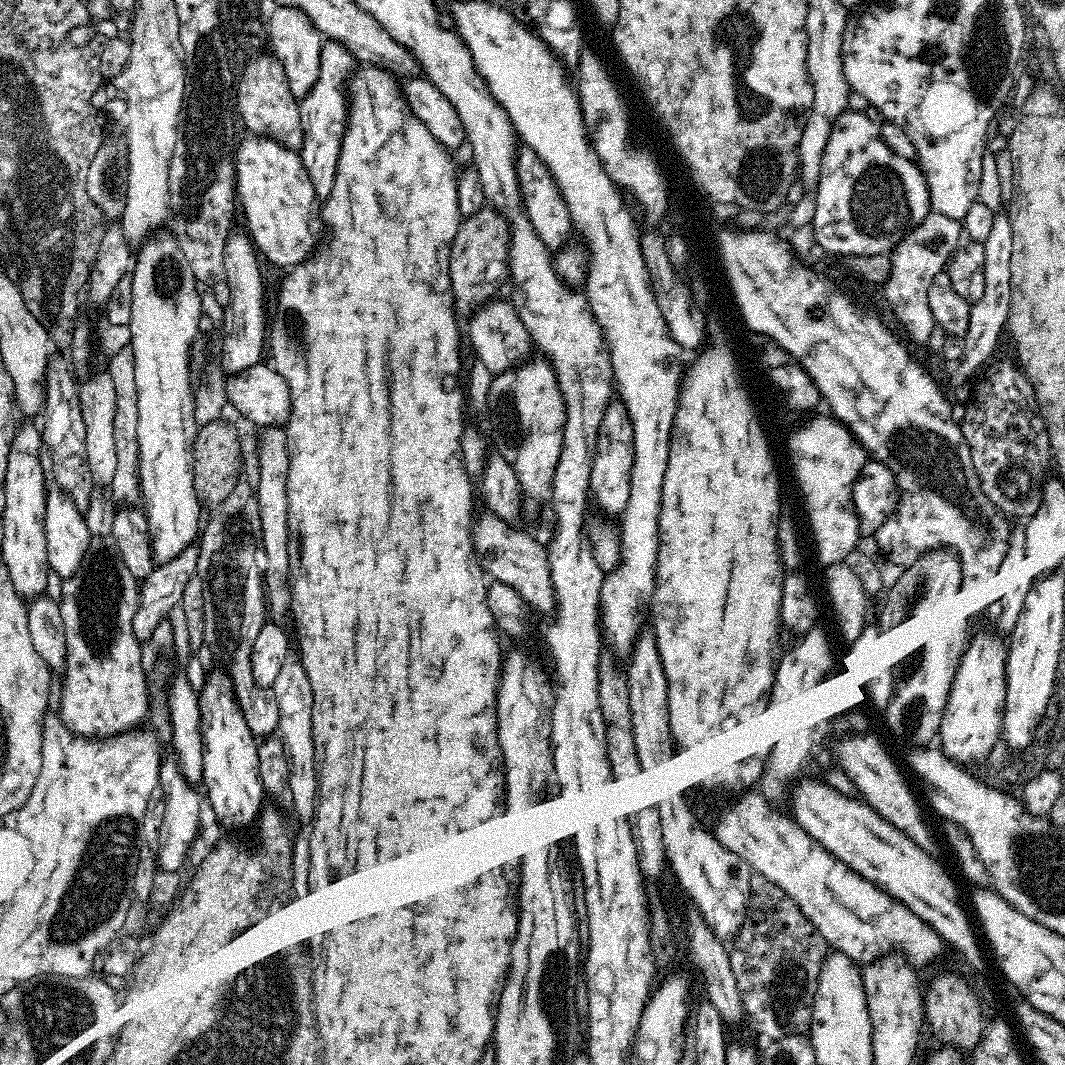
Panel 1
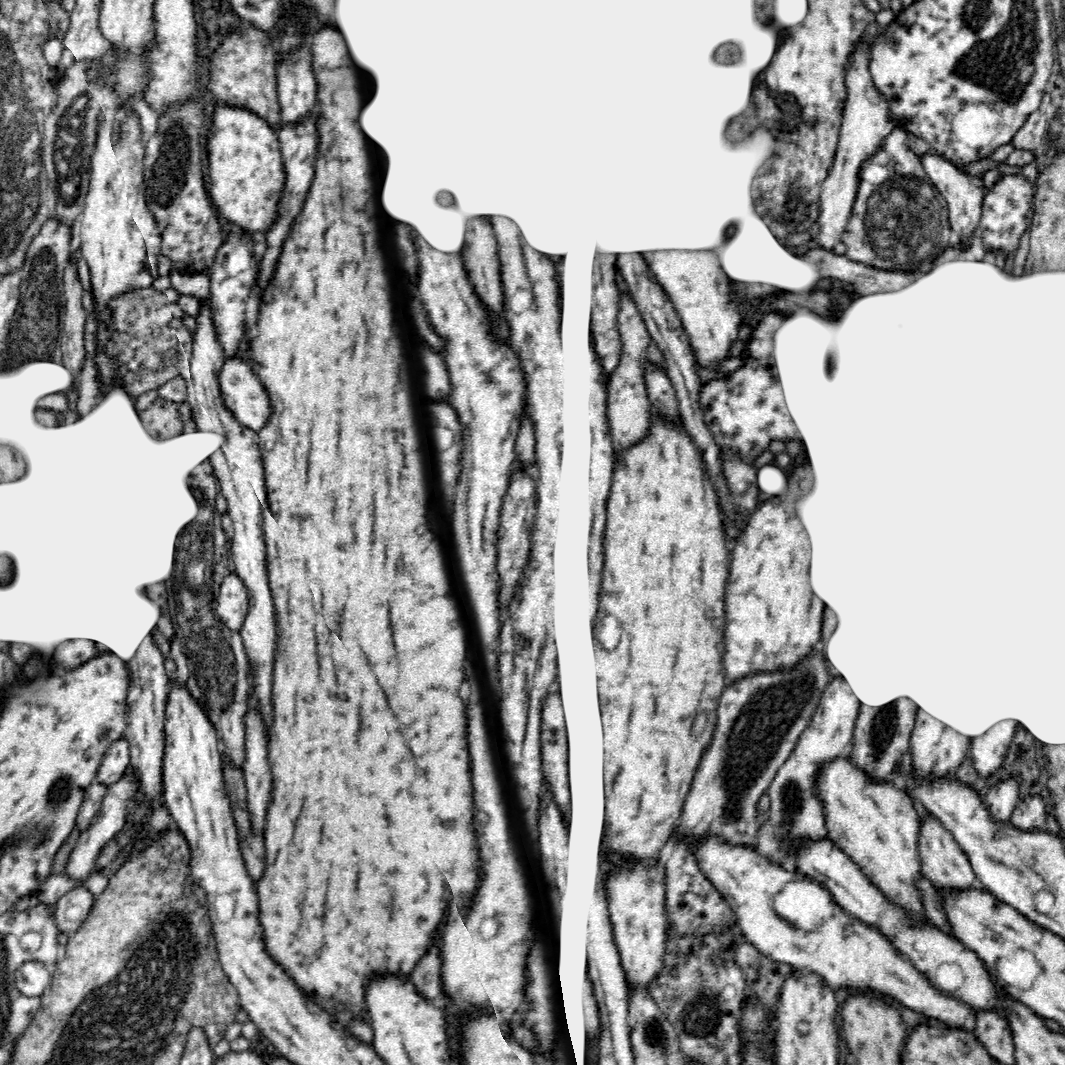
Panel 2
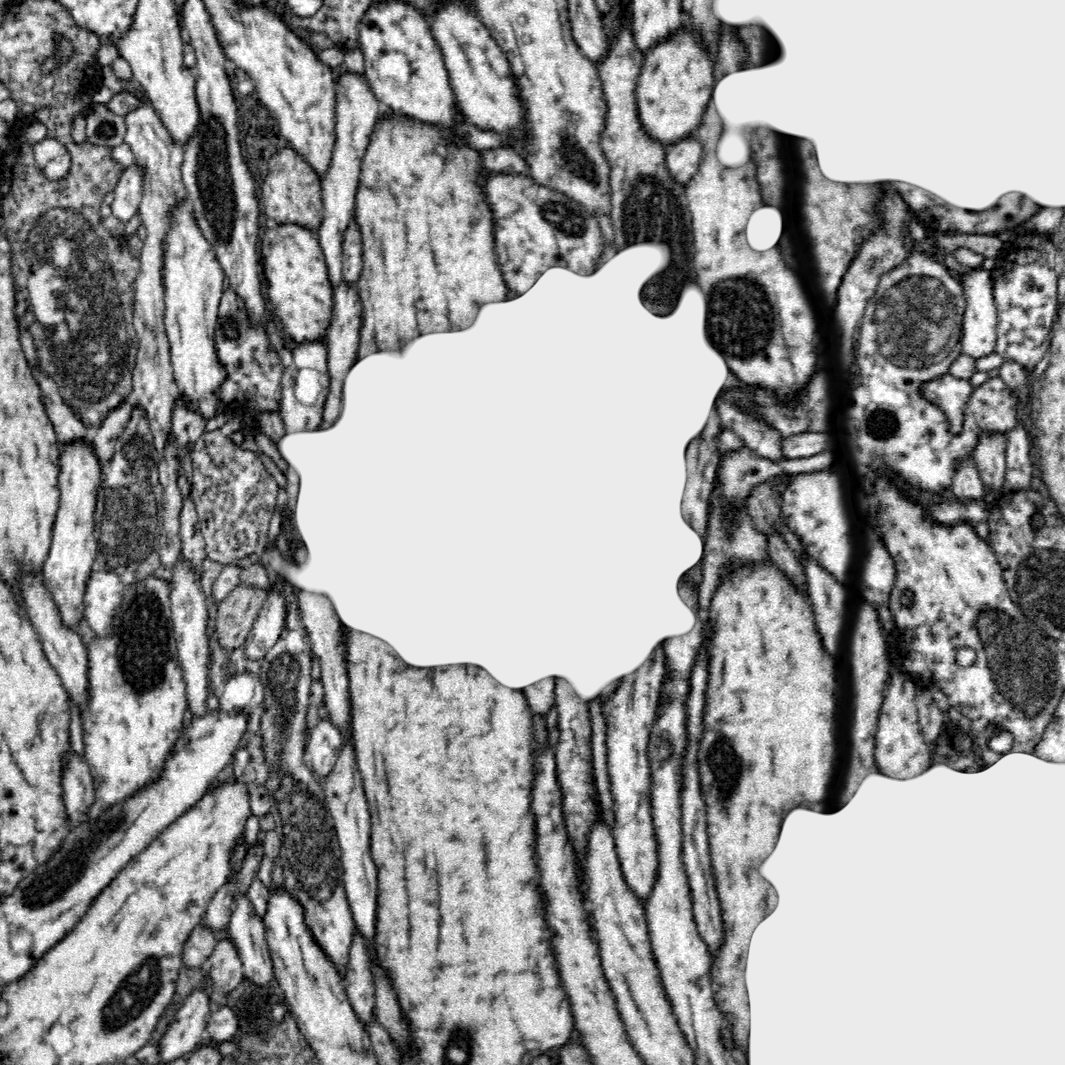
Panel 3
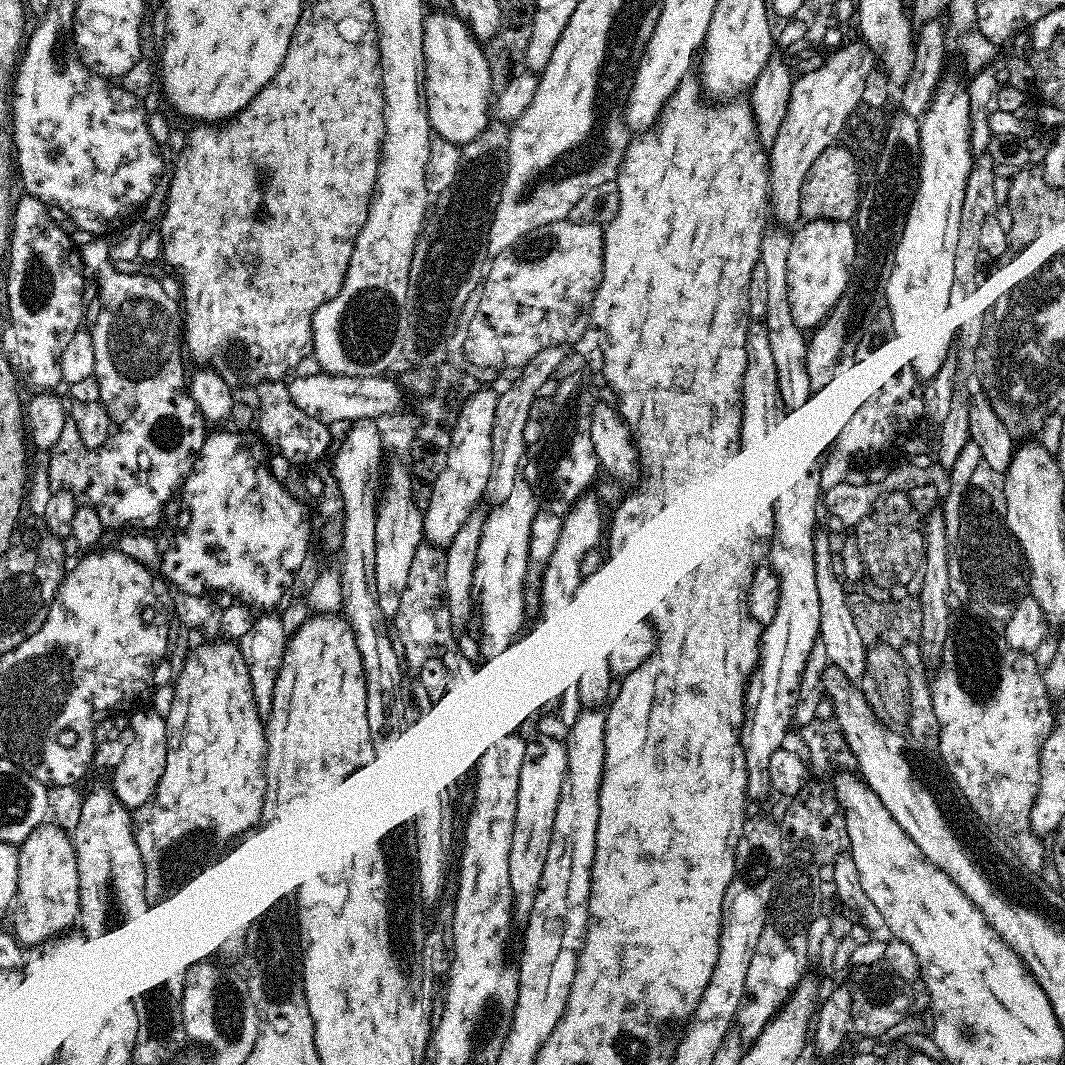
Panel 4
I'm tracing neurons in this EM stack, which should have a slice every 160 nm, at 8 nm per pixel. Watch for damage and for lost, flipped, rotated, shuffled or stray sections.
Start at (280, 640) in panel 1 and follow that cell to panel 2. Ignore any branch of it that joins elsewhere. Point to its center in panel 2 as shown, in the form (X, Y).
(231, 604)

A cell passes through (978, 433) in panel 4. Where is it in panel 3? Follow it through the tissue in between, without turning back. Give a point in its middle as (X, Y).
(104, 442)

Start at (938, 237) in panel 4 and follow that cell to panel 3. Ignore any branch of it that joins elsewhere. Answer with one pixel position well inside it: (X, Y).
(193, 280)

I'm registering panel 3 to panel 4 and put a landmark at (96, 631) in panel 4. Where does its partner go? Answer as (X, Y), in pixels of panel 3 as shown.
(966, 614)

